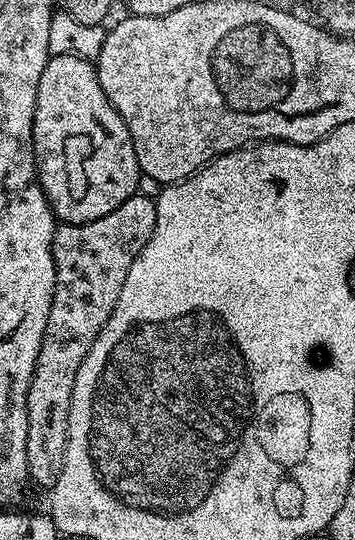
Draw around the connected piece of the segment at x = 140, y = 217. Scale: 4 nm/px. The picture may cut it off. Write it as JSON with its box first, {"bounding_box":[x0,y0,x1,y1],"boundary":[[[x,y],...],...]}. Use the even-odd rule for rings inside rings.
{"bounding_box":[27,194,157,490],"boundary":[[[134,194],[123,206],[111,210],[111,214],[103,214],[103,218],[86,224],[58,223],[53,235],[55,290],[39,358],[27,390],[27,470],[29,480],[44,490],[51,490],[59,482],[59,474],[63,474],[75,374],[79,374],[87,350],[99,338],[99,330],[111,318],[119,290],[127,282],[131,262],[139,258],[139,250],[153,237],[157,201],[152,195],[141,195]]]}

